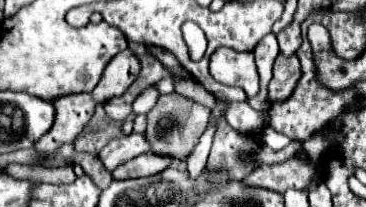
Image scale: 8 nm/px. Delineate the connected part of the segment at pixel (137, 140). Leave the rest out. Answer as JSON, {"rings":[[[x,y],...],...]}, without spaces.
{"rings":[[[126,135],[126,137],[118,137],[112,139],[100,153],[100,161],[104,163],[104,167],[108,171],[114,171],[118,165],[122,165],[124,161],[130,161],[142,153],[150,151],[150,145],[146,143],[144,135]]]}

